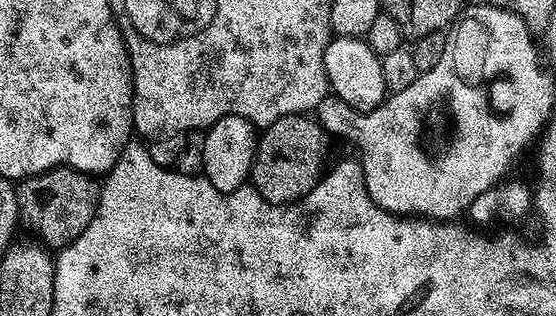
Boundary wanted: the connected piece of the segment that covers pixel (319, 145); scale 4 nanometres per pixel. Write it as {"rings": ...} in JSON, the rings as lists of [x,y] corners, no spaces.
{"rings":[[[309,115],[284,117],[275,123],[264,126],[264,128],[260,130],[257,139],[255,159],[249,172],[253,188],[259,191],[259,195],[264,201],[272,205],[289,205],[293,201],[307,196],[307,194],[317,186],[317,182],[320,181],[323,176],[321,159],[325,155],[325,148],[329,145],[328,140],[330,141],[330,138],[327,136],[325,130],[322,129],[321,124]]]}

